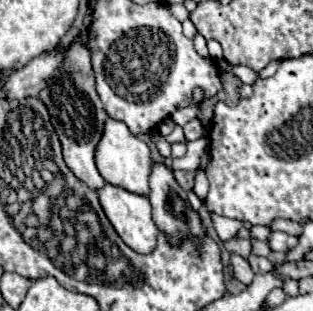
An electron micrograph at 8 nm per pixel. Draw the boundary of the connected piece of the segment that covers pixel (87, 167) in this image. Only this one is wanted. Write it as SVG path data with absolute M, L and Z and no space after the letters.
M92 25L80 31L74 41L70 43L66 57L62 59L62 65L58 67L56 75L52 75L46 83L46 87L40 91L38 99L46 105L50 113L50 121L58 133L58 139L62 143L62 153L68 169L82 181L86 183L92 191L98 191L104 187L104 179L98 173L94 165L94 151L100 143L104 123L108 119L104 105L96 93L96 81L94 81L94 69L92 69L92 51L88 47L92 35Z

